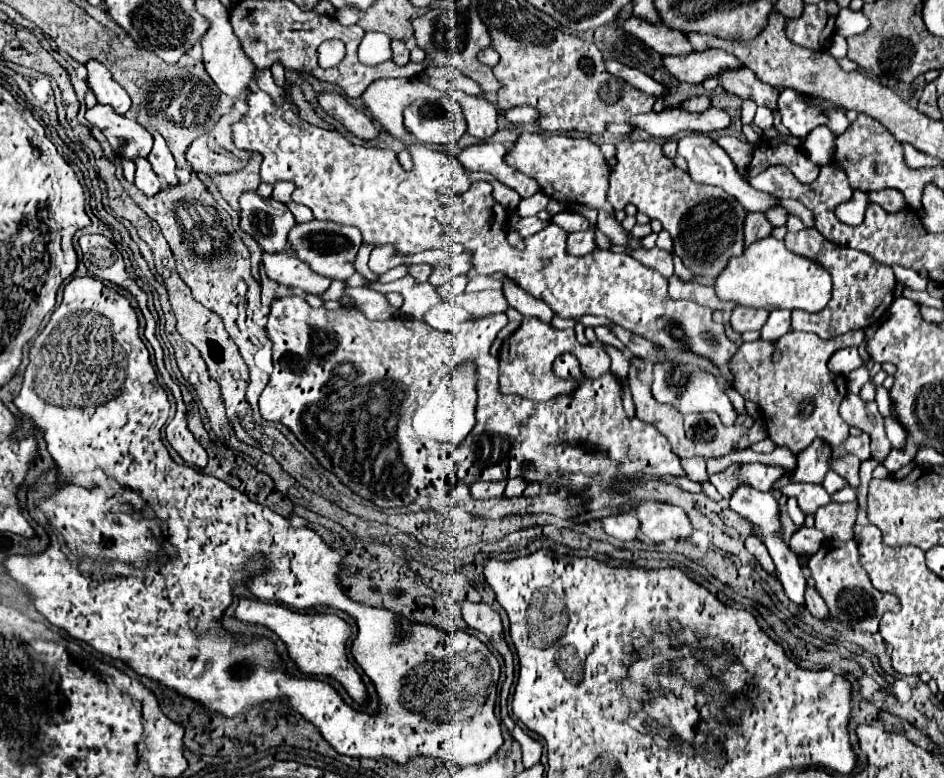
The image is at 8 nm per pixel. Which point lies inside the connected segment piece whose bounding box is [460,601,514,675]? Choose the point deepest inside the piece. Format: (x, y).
(479, 616)

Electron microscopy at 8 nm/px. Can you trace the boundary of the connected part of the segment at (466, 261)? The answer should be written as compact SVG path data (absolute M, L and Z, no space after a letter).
M464 251L462 255L452 257L452 261L450 261L448 265L450 265L450 269L452 269L454 275L468 275L468 273L474 269L474 265L472 265L472 255L470 255L468 251Z

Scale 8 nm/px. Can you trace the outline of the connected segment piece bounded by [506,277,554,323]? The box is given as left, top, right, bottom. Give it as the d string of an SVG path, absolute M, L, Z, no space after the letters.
M506 277L506 297L508 297L510 307L514 307L516 311L520 311L522 315L540 317L540 319L546 321L546 323L550 323L550 319L554 317L552 309L550 309L544 301L540 301L540 299L532 297L530 293L526 293L526 291L524 291L518 283L514 283L514 279L510 279L510 277Z

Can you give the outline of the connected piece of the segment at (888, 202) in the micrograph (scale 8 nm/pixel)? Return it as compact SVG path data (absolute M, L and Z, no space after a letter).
M884 189L884 191L876 191L876 193L870 193L868 195L870 197L870 201L872 203L876 203L876 205L880 205L884 211L900 211L902 207L904 209L908 209L908 205L906 205L906 201L904 201L904 195L900 193L900 191L894 191L894 189Z

